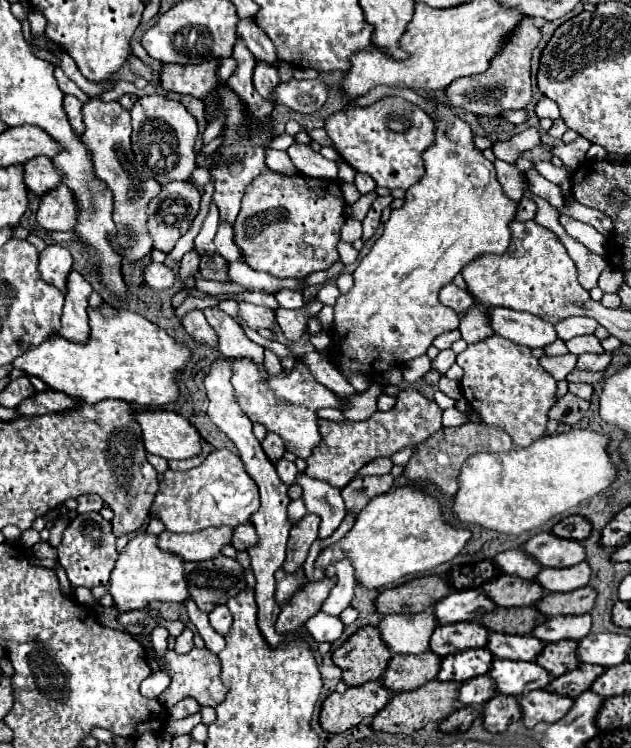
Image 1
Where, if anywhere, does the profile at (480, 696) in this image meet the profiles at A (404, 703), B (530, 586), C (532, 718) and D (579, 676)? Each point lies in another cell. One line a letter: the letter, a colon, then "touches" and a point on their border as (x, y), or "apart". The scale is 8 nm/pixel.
A: touches (457, 694)
B: apart
C: apart
D: apart

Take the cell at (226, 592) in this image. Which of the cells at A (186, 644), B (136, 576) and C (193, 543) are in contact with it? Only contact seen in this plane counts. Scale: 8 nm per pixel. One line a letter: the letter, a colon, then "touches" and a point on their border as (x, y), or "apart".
A: apart
B: touches (185, 579)
C: touches (204, 560)

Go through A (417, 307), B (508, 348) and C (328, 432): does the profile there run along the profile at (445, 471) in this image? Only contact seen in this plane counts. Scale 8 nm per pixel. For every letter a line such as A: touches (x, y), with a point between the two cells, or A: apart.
A: apart
B: touches (499, 428)
C: touches (427, 437)

